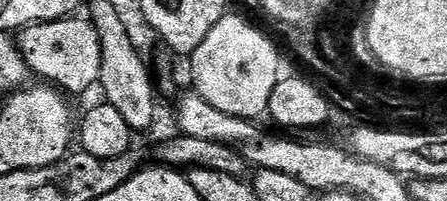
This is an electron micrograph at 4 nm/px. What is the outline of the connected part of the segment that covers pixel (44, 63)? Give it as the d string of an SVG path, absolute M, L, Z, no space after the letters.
M70 16L58 18L55 22L35 22L32 26L24 27L19 34L19 51L24 65L26 62L41 77L38 79L70 95L81 94L100 83L101 45L97 30L88 17Z

